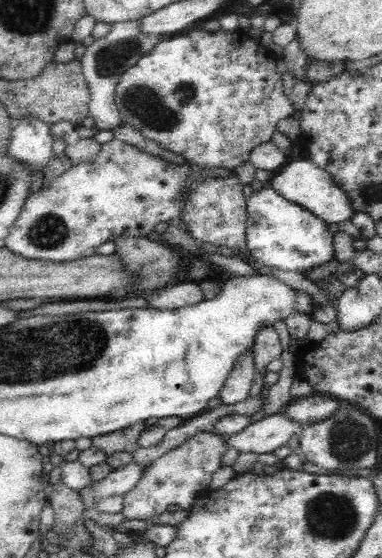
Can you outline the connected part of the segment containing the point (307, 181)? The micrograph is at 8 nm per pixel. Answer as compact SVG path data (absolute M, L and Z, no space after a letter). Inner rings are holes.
M289 159L288 163L272 177L270 186L288 202L298 204L324 222L340 223L353 217L354 208L344 189L334 184L332 176L308 159Z

